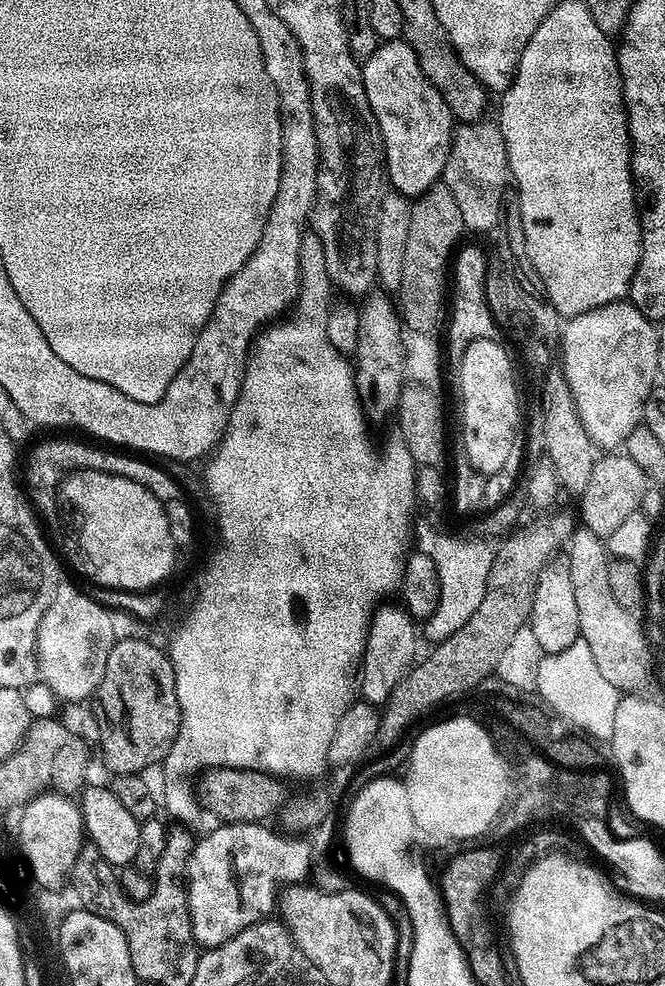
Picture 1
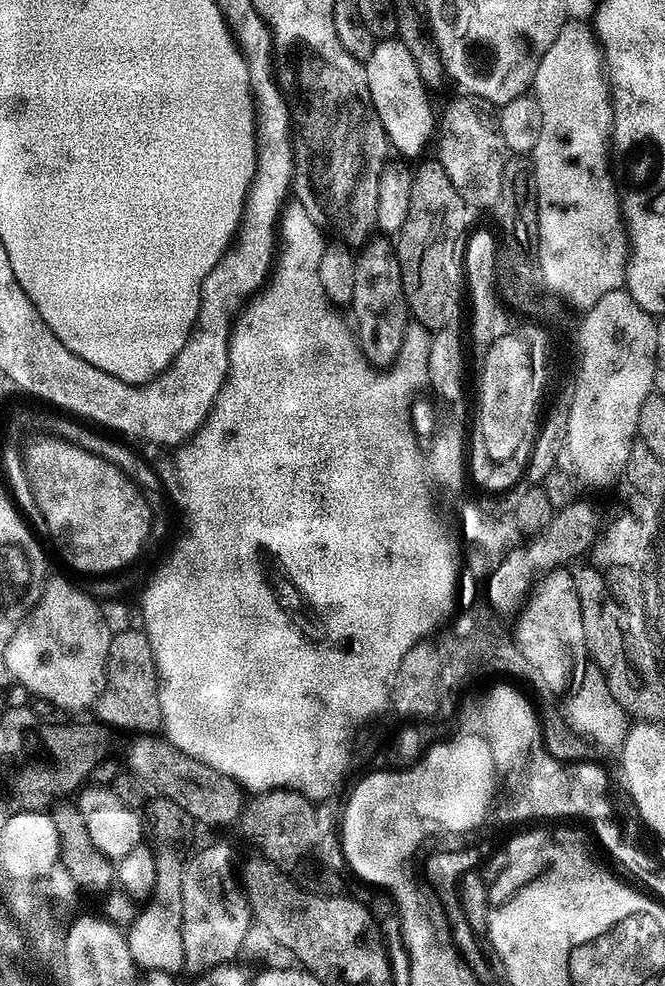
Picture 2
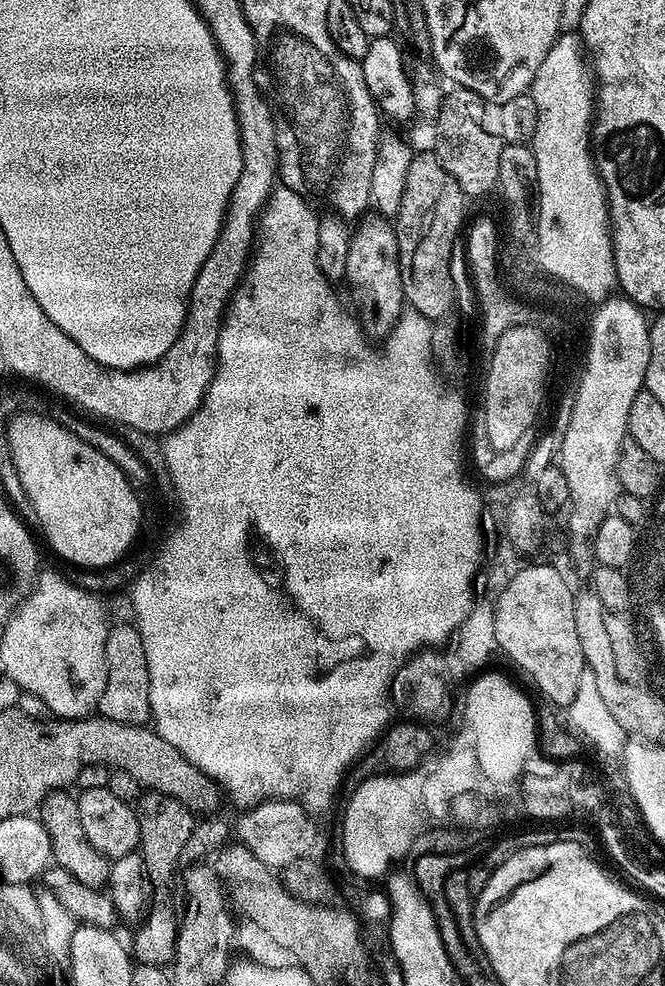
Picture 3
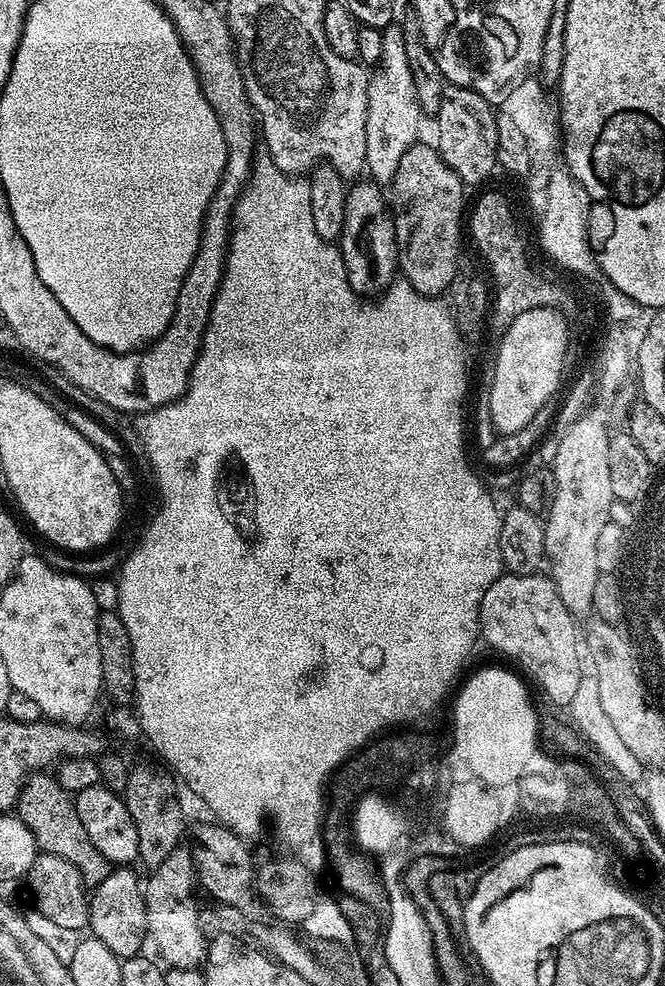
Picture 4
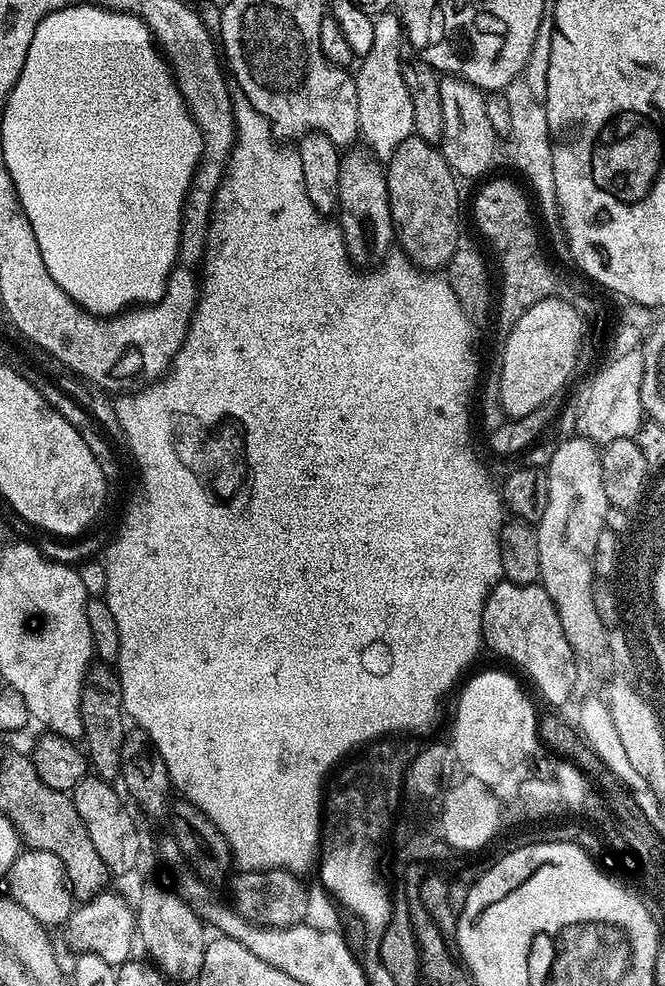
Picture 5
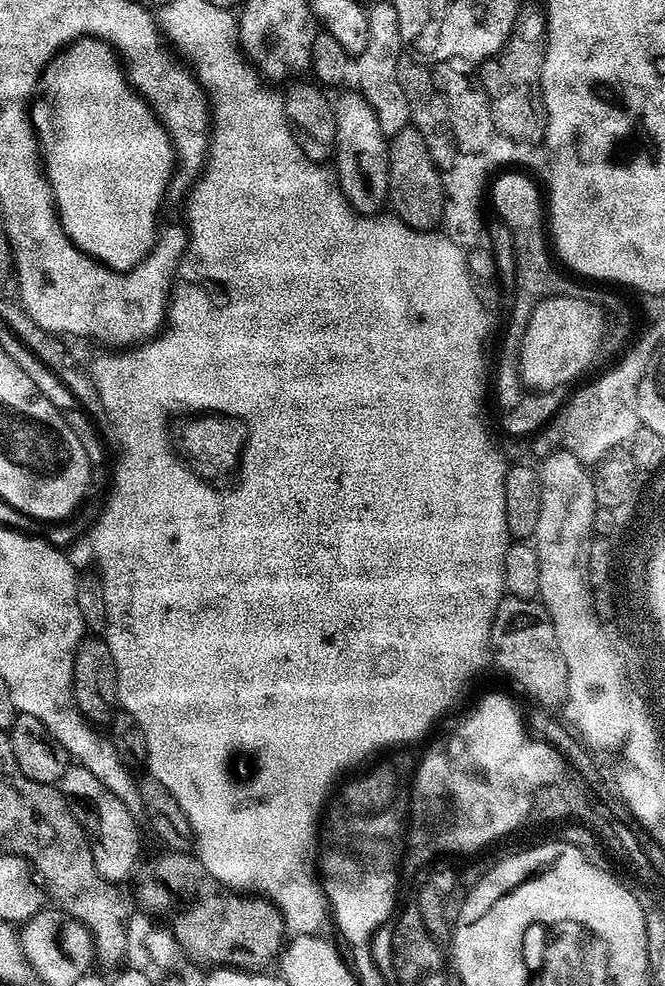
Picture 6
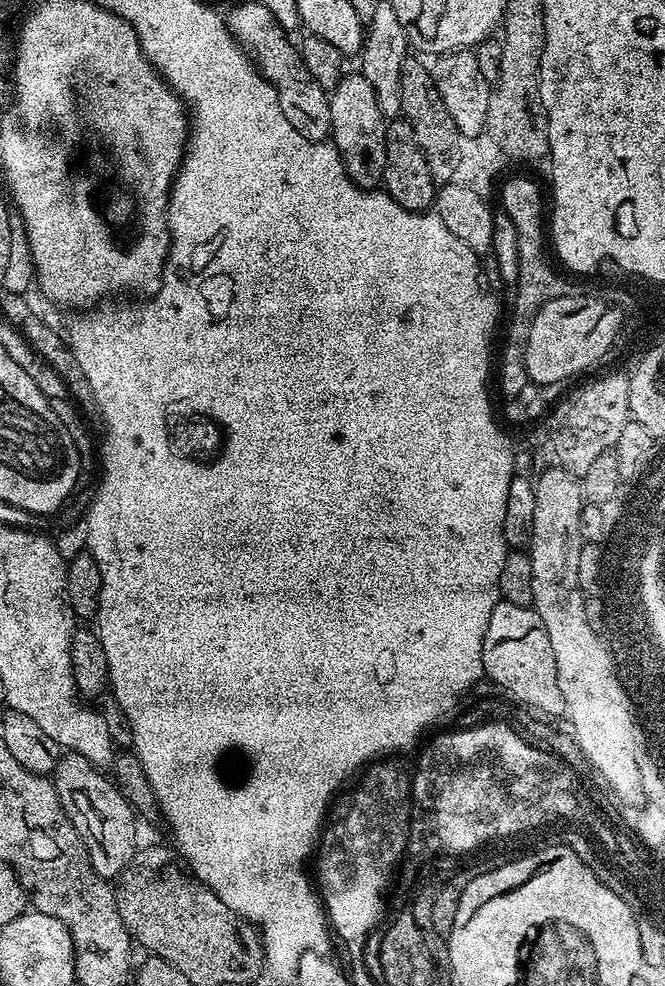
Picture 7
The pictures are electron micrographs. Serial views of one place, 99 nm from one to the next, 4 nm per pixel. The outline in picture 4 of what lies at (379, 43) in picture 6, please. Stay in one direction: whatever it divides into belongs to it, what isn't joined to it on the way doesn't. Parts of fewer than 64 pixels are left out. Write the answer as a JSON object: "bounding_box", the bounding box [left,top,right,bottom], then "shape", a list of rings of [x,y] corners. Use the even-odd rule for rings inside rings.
{"bounding_box":[366,22,422,186],"shape":[[[393,22],[382,31],[382,54],[379,64],[368,77],[368,117],[366,118],[367,175],[381,186],[391,185],[394,174],[410,146],[418,143],[418,126],[422,117],[416,86],[406,58],[406,41],[399,23]]]}

